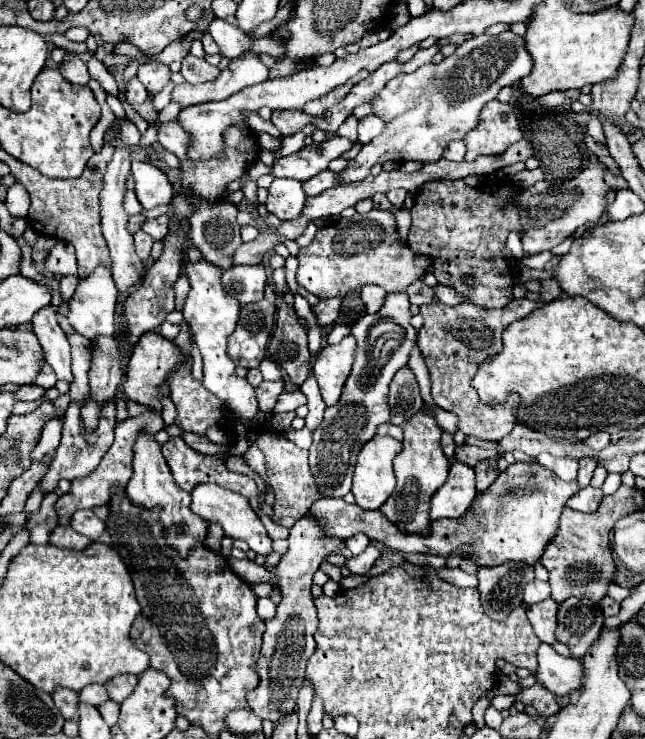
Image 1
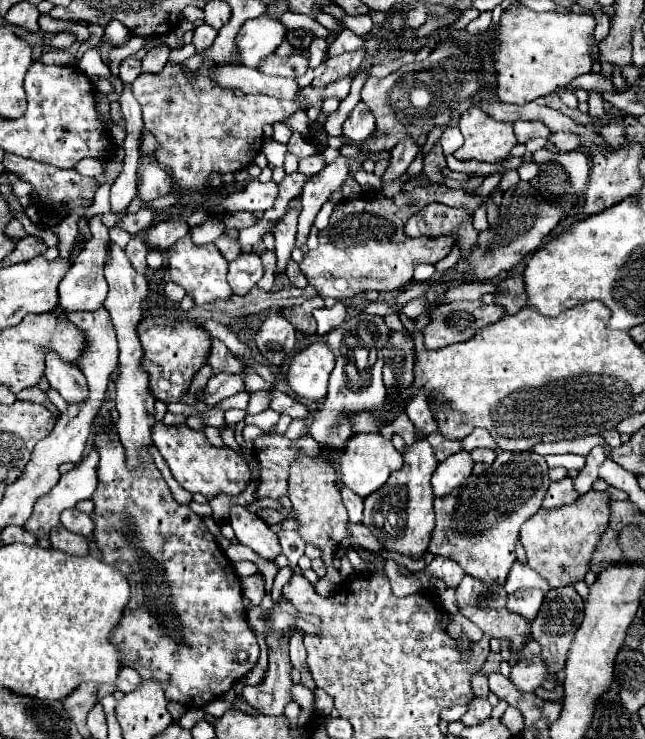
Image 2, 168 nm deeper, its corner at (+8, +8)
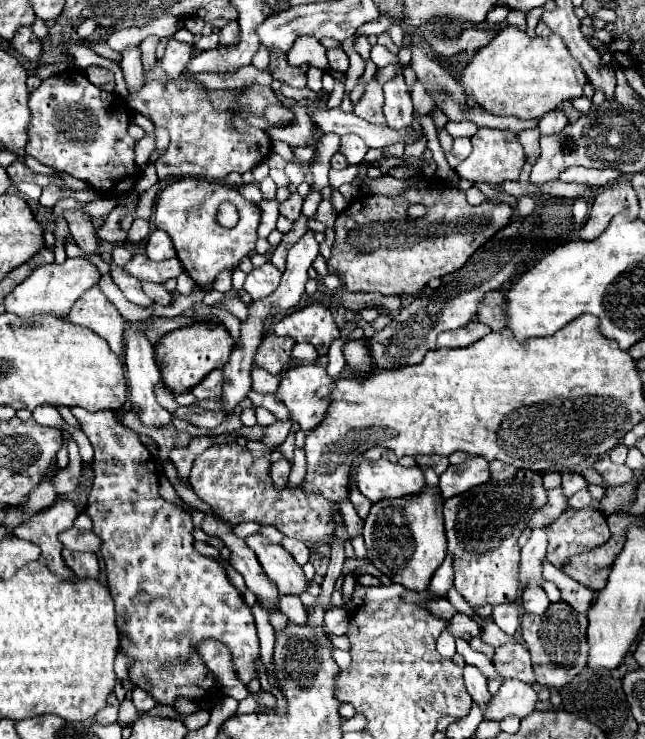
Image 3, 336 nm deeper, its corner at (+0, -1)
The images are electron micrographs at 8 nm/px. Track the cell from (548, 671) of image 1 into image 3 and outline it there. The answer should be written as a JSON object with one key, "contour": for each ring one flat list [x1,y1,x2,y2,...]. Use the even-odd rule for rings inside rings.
{"contour":[[519,679,503,681,501,691,489,699,489,705,485,709,487,721,501,721,507,715,529,715,535,709,535,689]]}

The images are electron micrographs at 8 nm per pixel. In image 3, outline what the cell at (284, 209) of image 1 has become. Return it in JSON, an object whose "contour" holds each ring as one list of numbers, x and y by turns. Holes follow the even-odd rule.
{"contour":[[175,179,155,199,155,227,163,229,173,239,185,273,199,287,211,287,221,271,239,265,239,261,255,249,259,219,261,211,255,203,247,201,235,187,211,179],[223,201,235,203,239,211,239,223,235,229,223,229,215,219,217,207]]}

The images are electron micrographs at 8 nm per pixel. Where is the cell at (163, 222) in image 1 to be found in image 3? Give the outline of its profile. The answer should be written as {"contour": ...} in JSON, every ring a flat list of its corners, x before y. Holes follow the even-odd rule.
{"contour":[[111,213,111,215,105,219,103,227,97,231,97,237,99,237,101,241,109,241,109,243,125,243,127,233,117,225,117,213]]}

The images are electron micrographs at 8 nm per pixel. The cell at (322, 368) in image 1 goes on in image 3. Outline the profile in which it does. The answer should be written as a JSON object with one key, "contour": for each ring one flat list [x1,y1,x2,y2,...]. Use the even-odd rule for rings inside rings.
{"contour":[[301,363,281,373,281,383,275,395,285,403,291,421,295,421,301,431,307,433,315,429,325,417,327,401,317,399,315,391,329,383,333,383,333,379,315,363]]}

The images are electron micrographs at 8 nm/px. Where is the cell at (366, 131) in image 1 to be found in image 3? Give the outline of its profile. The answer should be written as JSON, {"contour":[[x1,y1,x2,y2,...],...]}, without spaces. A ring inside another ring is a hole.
{"contour":[[345,135,345,137,341,137,339,153,345,155,349,165,359,165,367,153,367,147,365,147,365,141,359,139,357,135]]}

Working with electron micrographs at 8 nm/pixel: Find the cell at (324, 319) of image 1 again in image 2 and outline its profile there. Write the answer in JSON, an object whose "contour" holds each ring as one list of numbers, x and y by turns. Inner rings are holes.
{"contour":[[315,296,315,298,311,298,311,300,303,302,301,306,293,306,293,308,289,308,289,310,285,310,283,314,285,314,285,318,291,320,291,324,293,324,295,328,303,330,305,334,315,334,315,332,317,332,317,322,315,322,315,318,313,318,311,312,313,312,315,308,323,308,323,306,325,306,325,304,323,304,323,298]]}

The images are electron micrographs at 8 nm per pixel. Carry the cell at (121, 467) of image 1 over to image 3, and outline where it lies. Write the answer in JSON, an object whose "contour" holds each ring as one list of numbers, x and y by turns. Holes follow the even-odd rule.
{"contour":[[59,499,53,507,33,515,29,523,19,525,13,533,19,539,31,541,41,549,39,561,45,563,59,579,77,579,75,573,63,563,61,559,61,543,59,543,59,533,65,529,73,527,75,517,79,515,77,507,73,501]]}

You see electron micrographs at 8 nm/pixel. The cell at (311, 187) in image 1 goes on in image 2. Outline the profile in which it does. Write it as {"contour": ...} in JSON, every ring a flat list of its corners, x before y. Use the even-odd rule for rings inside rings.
{"contour":[[299,170,287,174,287,176,283,178,283,182,279,184,281,198,277,198,277,206,273,206,273,210,263,212,263,218,265,218,265,220,277,220,277,218,281,218,281,216,285,214,285,210,287,210,289,200,293,200,293,198,297,198,297,196,301,194,301,190,303,190,303,186,305,186,307,180,309,180,309,178,307,178,305,174,301,174]]}

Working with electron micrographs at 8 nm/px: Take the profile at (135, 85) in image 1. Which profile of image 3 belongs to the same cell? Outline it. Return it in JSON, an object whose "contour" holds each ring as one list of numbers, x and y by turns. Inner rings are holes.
{"contour":[[147,37,139,45,139,49,143,53,143,69,155,67,155,47,157,47,157,43,159,43,159,37]]}

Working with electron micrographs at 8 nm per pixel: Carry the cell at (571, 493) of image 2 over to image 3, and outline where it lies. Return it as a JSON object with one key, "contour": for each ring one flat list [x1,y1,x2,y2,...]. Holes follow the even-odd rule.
{"contour":[[561,489,549,491,547,493,547,503,533,513,533,517,529,519,529,527,531,529,537,529,537,527,543,527,543,525,553,523,563,513,565,501,567,501,567,497,561,493]]}

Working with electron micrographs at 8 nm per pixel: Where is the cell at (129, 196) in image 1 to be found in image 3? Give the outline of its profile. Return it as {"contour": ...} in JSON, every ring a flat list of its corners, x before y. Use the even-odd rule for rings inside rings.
{"contour":[[129,47,125,49,123,53,123,59,121,59,121,69,123,69,123,75,125,75,125,81,127,81,127,87,129,87,129,93,135,93,139,91,139,85,143,83,143,65,141,65,141,51,139,47]]}

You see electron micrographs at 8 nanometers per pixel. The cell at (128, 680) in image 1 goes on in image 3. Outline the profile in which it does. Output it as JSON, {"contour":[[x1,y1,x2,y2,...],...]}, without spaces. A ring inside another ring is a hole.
{"contour":[[139,687,133,689,131,699,133,699,133,705,137,707,139,713,147,713,147,711,151,711,157,705,157,701,151,697,151,693,147,693,147,691,139,689]]}

